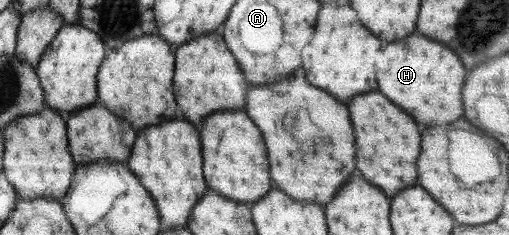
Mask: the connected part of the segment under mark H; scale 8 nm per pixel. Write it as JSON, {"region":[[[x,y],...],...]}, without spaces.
{"region":[[[417,33],[384,44],[380,56],[376,56],[376,92],[398,104],[418,124],[448,124],[462,116],[460,88],[464,74],[466,70],[452,50]]]}

